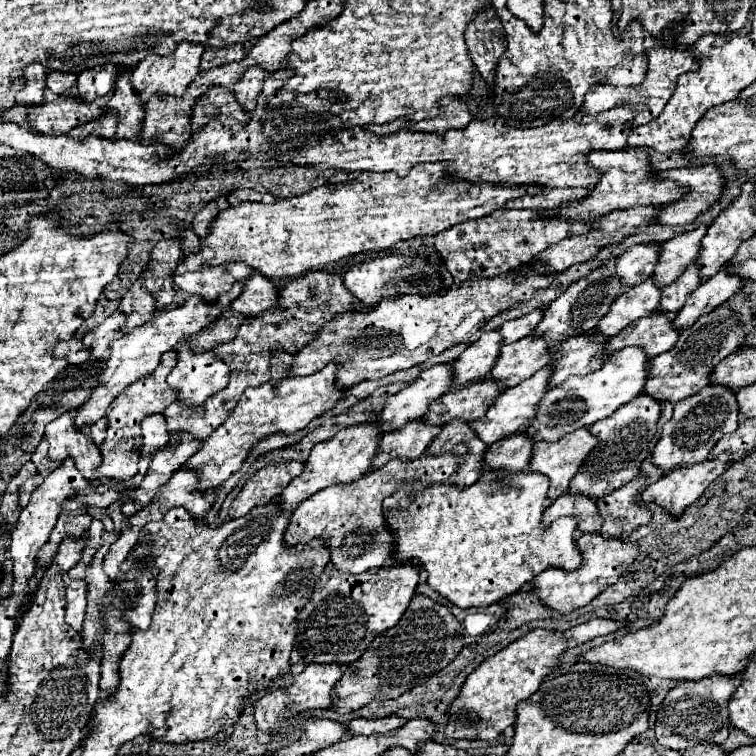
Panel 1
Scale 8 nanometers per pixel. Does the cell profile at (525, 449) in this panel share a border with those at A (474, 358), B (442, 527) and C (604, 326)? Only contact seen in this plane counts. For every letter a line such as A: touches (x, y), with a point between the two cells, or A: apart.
A: apart
B: touches (507, 469)
C: apart

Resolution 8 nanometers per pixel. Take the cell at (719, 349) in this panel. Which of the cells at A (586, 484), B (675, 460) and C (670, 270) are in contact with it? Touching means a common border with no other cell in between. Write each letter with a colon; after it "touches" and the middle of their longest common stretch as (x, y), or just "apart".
A: touches (651, 397)
B: touches (692, 394)
C: apart

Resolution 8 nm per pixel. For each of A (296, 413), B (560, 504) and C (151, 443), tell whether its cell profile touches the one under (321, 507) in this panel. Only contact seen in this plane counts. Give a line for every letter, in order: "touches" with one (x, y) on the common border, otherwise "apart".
A: apart
B: apart
C: apart

